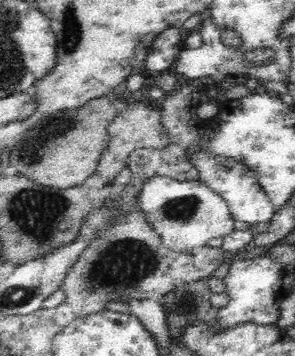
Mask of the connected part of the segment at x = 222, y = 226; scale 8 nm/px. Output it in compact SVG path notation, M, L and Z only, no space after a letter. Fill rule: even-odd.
M156 176L149 179L139 191L139 206L145 212L155 232L161 236L164 246L175 251L185 251L193 247L206 245L213 237L225 237L235 231L235 219L231 216L228 203L211 186L201 181L178 181L168 176Z

